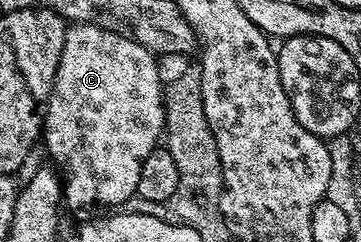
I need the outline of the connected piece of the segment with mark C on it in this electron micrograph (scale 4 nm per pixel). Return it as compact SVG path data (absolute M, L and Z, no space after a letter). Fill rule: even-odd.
M78 22L67 27L64 50L60 56L60 66L56 70L56 78L46 111L46 120L42 123L40 137L41 143L44 145L45 155L50 160L51 158L55 160L53 163L57 165L64 177L65 207L78 208L81 204L115 204L114 206L121 206L126 200L134 198L140 182L140 166L144 166L144 158L148 158L148 154L152 154L152 150L159 147L164 136L165 126L166 101L162 98L162 83L160 82L155 53L149 52L131 36L122 36L119 32L107 26L99 26L93 22Z

